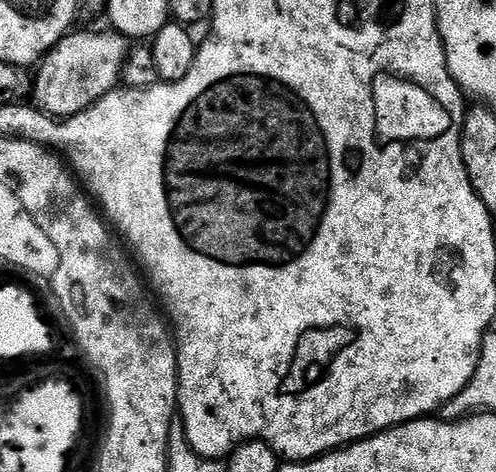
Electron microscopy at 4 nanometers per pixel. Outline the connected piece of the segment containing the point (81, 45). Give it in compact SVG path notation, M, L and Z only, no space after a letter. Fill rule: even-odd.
M76 30L63 36L39 61L35 107L53 118L67 118L86 110L91 104L97 104L106 93L117 91L122 80L121 69L129 53L129 41L111 30Z

